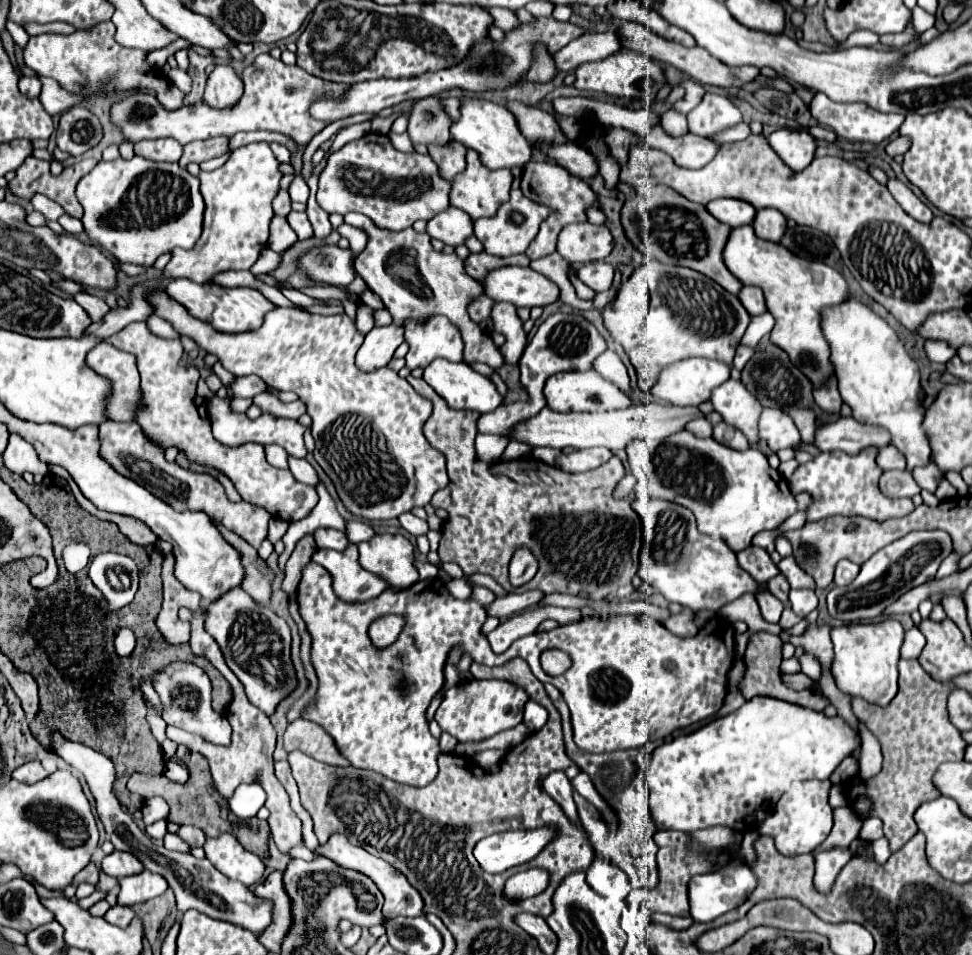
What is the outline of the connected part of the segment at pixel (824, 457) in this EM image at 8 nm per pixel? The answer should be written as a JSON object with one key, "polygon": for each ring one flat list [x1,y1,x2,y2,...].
{"polygon":[[866,447,858,455,848,455,842,451,820,453,814,461,800,465,794,475,788,479,790,489,804,489,816,501,808,507,808,521,820,521,828,517,868,517,874,521,888,521,896,517,906,517,914,511,914,503,910,499,888,499,878,489,878,479,884,473,876,465,878,447]]}

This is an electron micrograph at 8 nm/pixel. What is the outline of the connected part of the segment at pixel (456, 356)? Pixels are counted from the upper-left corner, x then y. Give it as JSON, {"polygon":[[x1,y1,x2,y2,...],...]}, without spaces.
{"polygon":[[432,315,426,321,406,321,406,343,410,351,406,355,406,367,428,367,434,359,462,361,462,337,456,325,442,315]]}

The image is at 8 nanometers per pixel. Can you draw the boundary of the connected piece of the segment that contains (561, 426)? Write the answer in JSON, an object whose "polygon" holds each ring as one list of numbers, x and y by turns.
{"polygon":[[632,405,630,409,620,409,614,413,550,413,550,409,542,409,538,417,532,417,514,433,512,439,526,441,532,447,574,447,574,449,588,449,588,447,606,447,610,451,622,451,628,447,630,441,648,441,648,443,662,443,670,435,684,431,686,423,692,419,704,417,698,407,674,407,674,405]]}

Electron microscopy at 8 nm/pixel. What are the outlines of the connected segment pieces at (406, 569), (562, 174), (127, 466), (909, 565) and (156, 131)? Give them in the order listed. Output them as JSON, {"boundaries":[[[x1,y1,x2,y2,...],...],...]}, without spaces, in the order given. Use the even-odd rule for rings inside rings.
{"boundaries":[[[374,535,358,545,360,565,384,577,390,585,414,585,418,571,414,567,414,549,410,541,398,541,394,535]],[[550,161,526,163,524,165,524,173,522,173,522,187,520,189,532,201,538,201,542,205,548,205,548,207,552,207,556,211,556,213,552,213,552,217,548,217,540,225,540,231,538,231,536,239,526,249,526,255,530,259,540,259,540,257,546,257,546,255,554,253,556,251,556,239,558,239,560,229,564,225,570,225,570,223,582,223,582,221,586,221,584,209,588,209,590,205,594,205,594,207,598,205,594,191,582,179,570,175,566,169,562,169,560,165,554,165]],[[104,421,100,425,100,437,102,437,102,457,106,457,106,461,110,461,110,465,118,473,122,473,124,477,146,487,152,495,160,497,174,509,198,509,198,511,208,513,208,517,226,525,226,529,234,531,242,539,250,541,250,545,254,549,260,549,260,543,266,539,266,533,268,533,270,513,266,513,264,509,258,509,246,501,230,503,230,501,226,501,222,485,214,477,210,477,206,473,196,475,196,473,190,473,190,471,178,467,176,463,168,463,164,459,164,451,156,449,156,445,152,441,146,441,146,435,134,421,128,421,128,423]],[[910,531,908,535,886,545,874,557,870,557,862,565,860,575,848,587,834,587,828,593,830,615,840,621,870,619,882,615,884,607,896,601,902,593,934,579,942,559,948,557,952,549,952,539,946,531]],[[258,55,246,69,244,69,246,89,242,99,224,109,214,109,206,101,198,101,188,107,180,107,176,111,164,109,158,99,150,93,130,93,122,99,118,99,112,107,112,123,118,125,126,139,132,143,140,139,160,139,160,137,174,137,180,145,188,145,196,139,210,139,216,135,228,135,232,137,238,131,278,131,288,137,292,137,298,145,306,147,314,135,318,135,326,125,326,121,318,121,310,115,310,105,320,97,320,93,326,93,328,99,342,97,350,85,344,83,332,83,324,81,320,77,314,77,306,73,300,67,288,67,280,59,274,59,272,55]]]}

